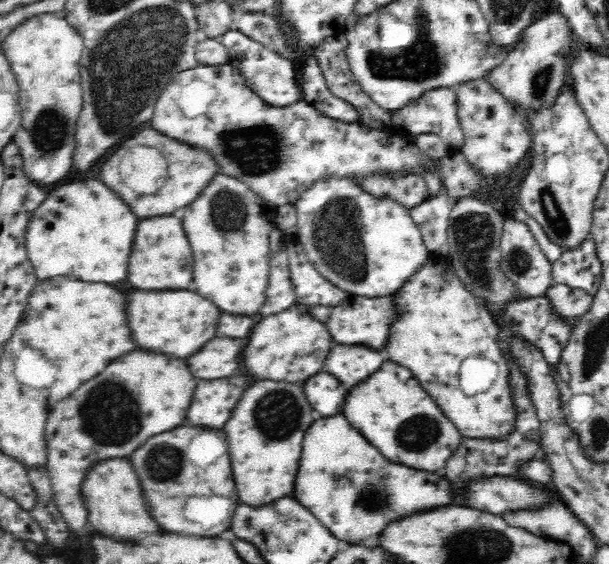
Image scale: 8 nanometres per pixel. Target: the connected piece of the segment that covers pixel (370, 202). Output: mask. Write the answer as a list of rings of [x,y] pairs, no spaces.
[[[350,177],[319,178],[318,181],[314,181],[308,189],[302,191],[300,197],[298,197],[298,201],[295,201],[294,205],[296,205],[298,218],[295,235],[303,245],[310,263],[312,263],[328,281],[337,285],[342,291],[348,291],[348,295],[354,294],[369,298],[394,295],[394,293],[428,261],[428,257],[432,254],[424,243],[423,235],[417,226],[417,222],[413,220],[410,207],[402,205],[400,201],[396,201],[392,197],[376,197],[374,194],[362,189],[361,185]]]

